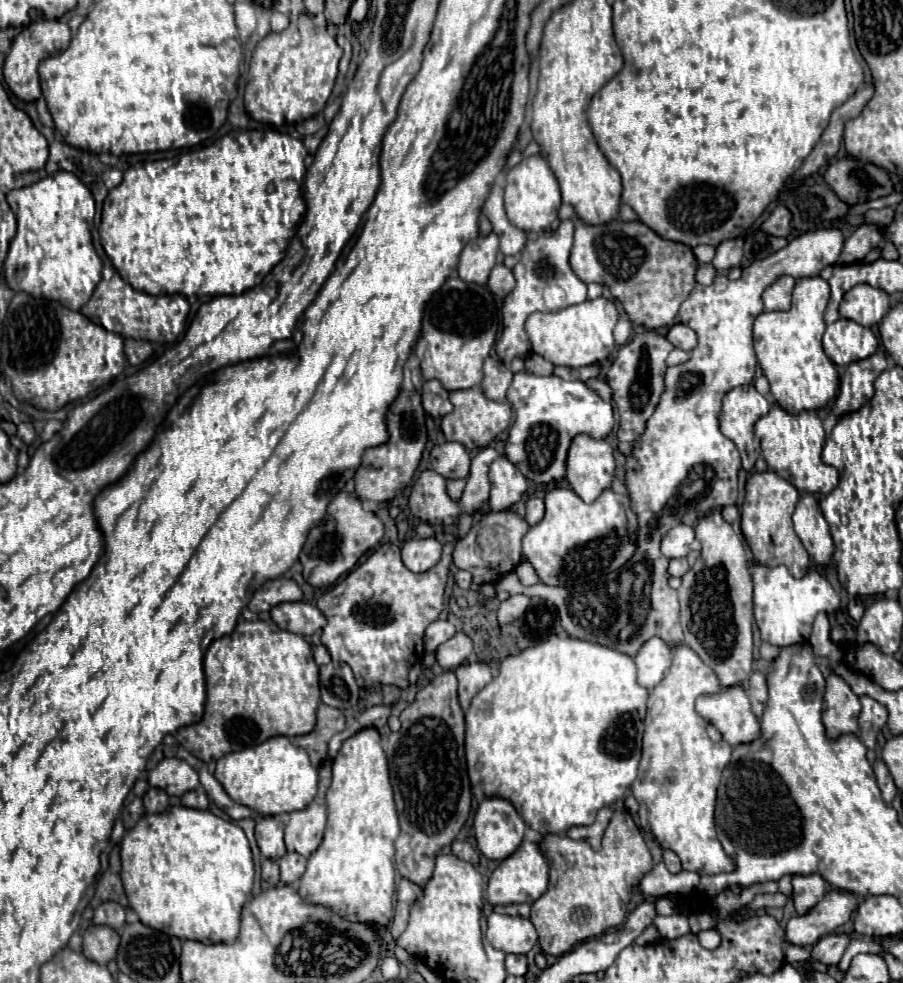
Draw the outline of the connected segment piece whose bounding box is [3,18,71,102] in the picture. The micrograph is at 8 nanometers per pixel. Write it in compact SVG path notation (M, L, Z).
M39 18L39 20L41 22L33 22L31 26L27 26L19 32L19 36L13 40L7 60L4 61L3 76L8 89L23 102L35 102L41 98L39 76L37 76L39 62L57 54L57 52L63 52L71 42L71 32L65 22L45 20L45 18Z

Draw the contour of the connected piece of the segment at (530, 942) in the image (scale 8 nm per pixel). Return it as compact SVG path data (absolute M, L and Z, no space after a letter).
M493 912L487 920L487 940L505 954L527 954L537 944L537 930L527 918Z

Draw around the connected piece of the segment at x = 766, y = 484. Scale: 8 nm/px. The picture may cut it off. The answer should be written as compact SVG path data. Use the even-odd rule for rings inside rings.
M773 470L755 472L747 478L745 500L741 506L741 530L759 564L777 566L785 564L795 578L801 578L809 570L809 554L803 548L799 536L793 530L791 514L799 500L799 492L793 484L777 476Z

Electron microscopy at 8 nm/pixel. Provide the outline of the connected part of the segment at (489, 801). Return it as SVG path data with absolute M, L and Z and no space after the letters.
M485 798L475 812L476 847L489 860L503 860L513 854L523 840L523 830L525 822L505 798Z

